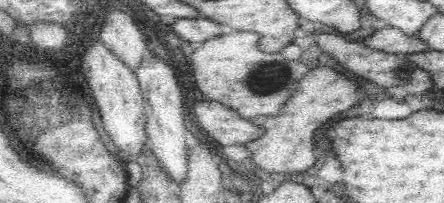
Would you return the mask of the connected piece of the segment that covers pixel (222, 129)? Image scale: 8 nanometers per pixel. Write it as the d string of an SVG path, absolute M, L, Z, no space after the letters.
M205 100L197 103L195 116L205 136L224 149L245 146L263 137L268 129L253 118L239 114L239 110L218 102Z

